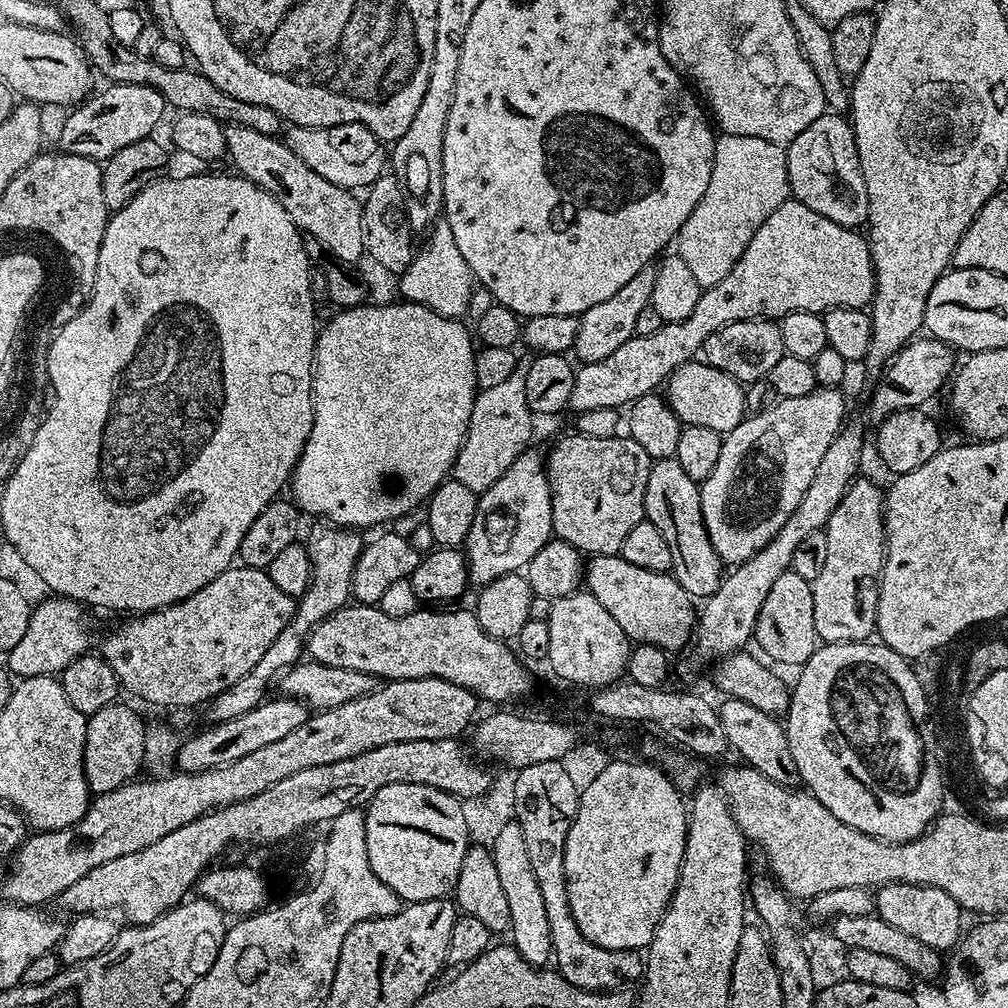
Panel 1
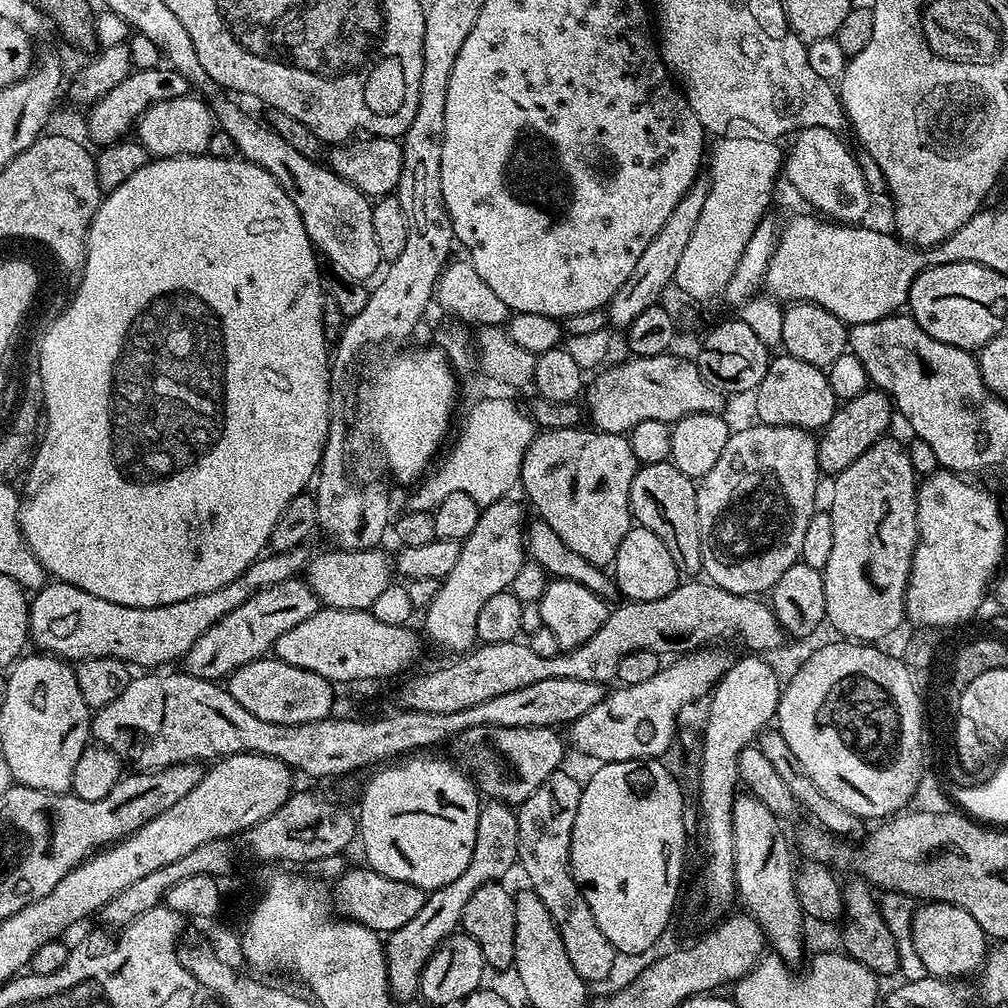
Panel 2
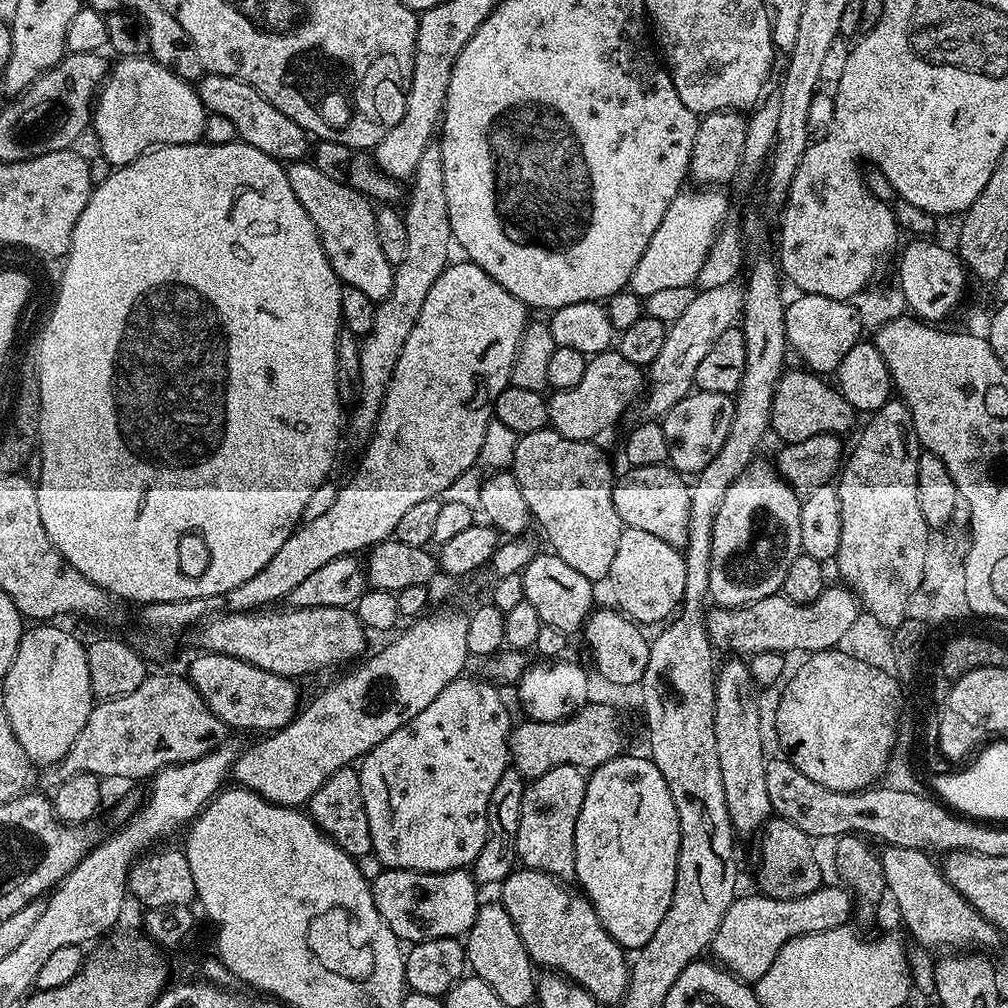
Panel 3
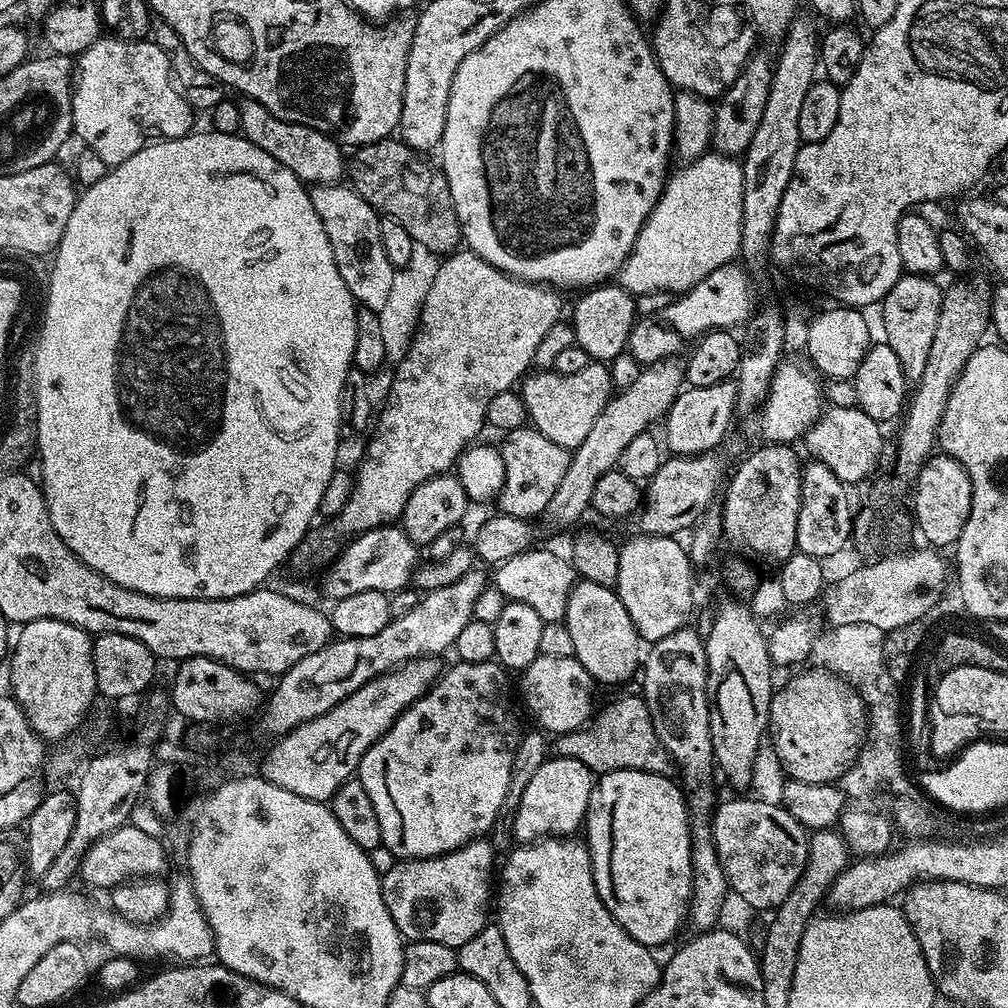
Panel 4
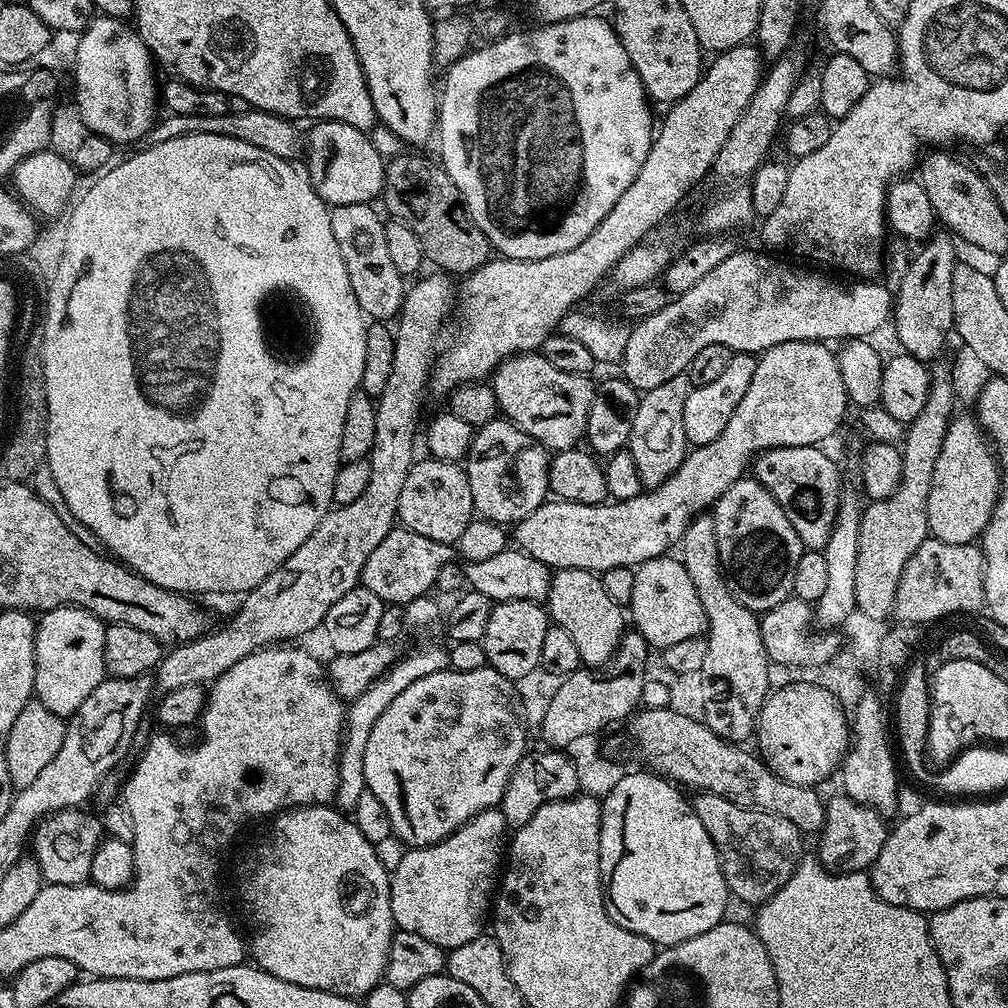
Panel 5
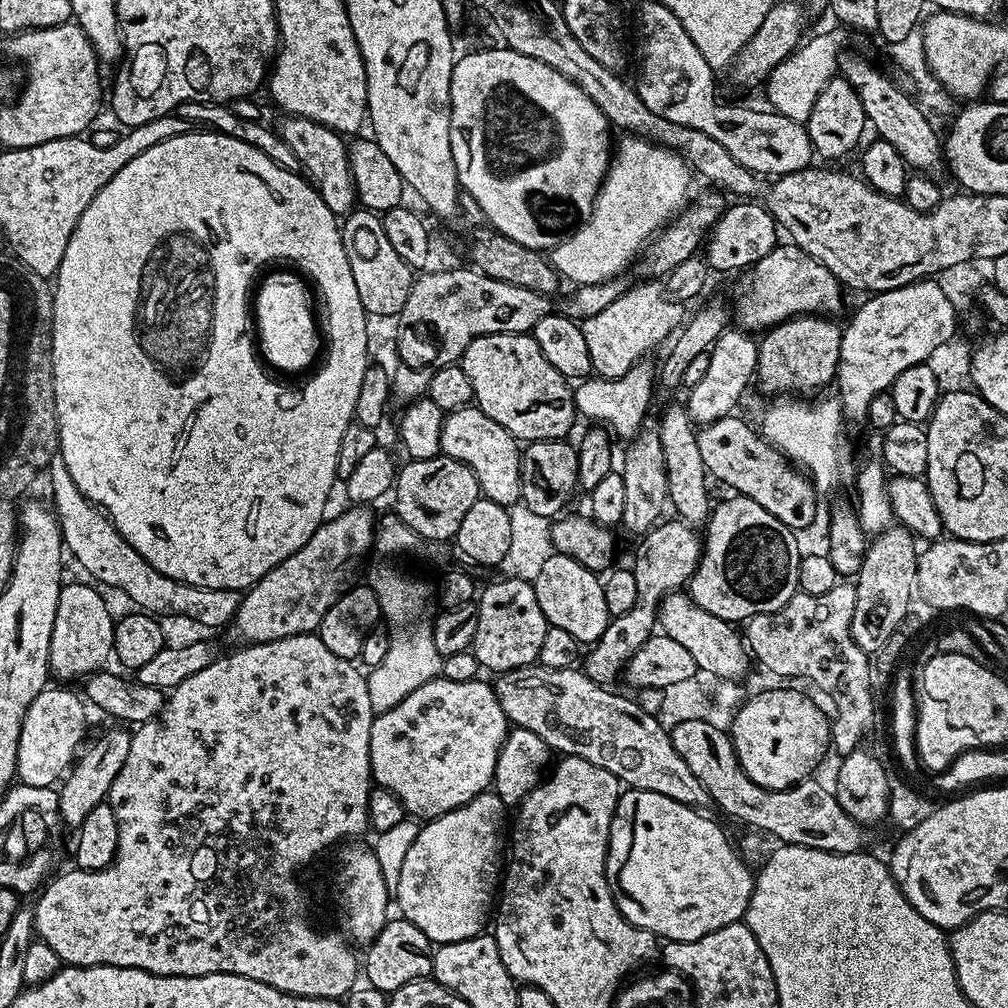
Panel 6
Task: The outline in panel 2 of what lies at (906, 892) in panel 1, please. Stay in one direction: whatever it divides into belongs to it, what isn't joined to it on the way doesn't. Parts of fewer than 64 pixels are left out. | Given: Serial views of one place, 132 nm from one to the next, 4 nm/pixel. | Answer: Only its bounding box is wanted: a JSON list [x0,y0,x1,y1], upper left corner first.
[912,902,990,980]

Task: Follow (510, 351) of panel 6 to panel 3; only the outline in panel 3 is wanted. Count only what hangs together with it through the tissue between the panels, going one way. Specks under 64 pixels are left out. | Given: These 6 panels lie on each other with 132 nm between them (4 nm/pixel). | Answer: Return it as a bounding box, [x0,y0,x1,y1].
[547,350,646,441]

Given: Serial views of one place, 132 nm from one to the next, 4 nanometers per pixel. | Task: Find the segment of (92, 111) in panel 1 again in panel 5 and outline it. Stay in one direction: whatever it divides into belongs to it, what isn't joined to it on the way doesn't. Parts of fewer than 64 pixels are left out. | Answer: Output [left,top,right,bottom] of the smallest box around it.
[304,120,386,207]

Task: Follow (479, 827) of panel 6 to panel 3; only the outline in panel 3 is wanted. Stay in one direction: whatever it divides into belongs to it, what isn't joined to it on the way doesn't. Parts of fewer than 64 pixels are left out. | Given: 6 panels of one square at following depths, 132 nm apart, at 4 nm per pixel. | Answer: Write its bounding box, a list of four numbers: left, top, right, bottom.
[371,868,482,942]

